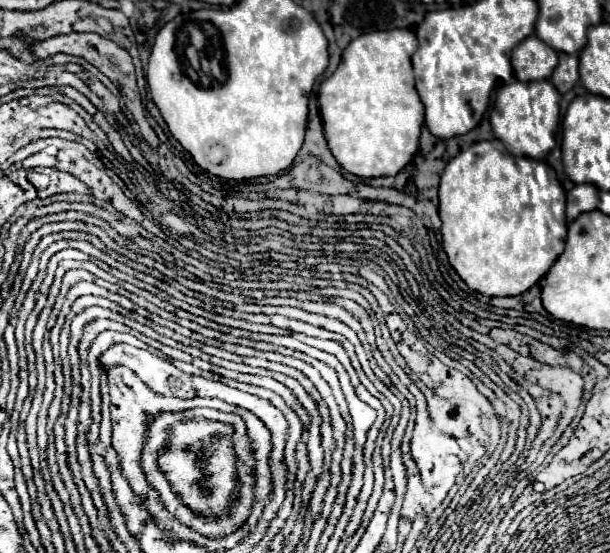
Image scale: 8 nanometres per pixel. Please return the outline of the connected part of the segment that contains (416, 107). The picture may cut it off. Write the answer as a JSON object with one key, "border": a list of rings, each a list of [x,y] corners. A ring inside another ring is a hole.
{"border":[[[410,29],[360,35],[344,49],[336,73],[320,85],[318,103],[328,147],[348,173],[396,175],[414,157],[424,123],[424,105],[416,93],[410,63],[416,47],[416,35]]]}

